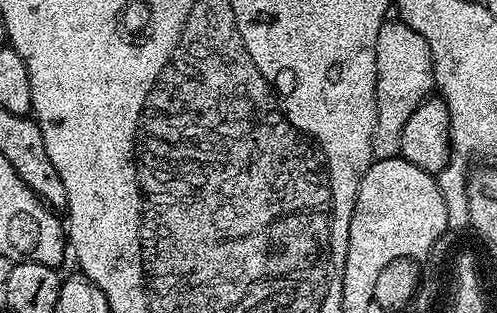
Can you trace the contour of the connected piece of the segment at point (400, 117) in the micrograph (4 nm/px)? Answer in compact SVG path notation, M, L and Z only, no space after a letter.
M384 21L381 33L377 33L377 125L375 126L375 140L373 141L373 156L375 159L394 159L401 149L401 129L405 129L405 121L413 117L413 109L417 109L424 101L432 98L436 90L435 66L433 57L429 53L429 45L417 29L409 29L401 21Z

